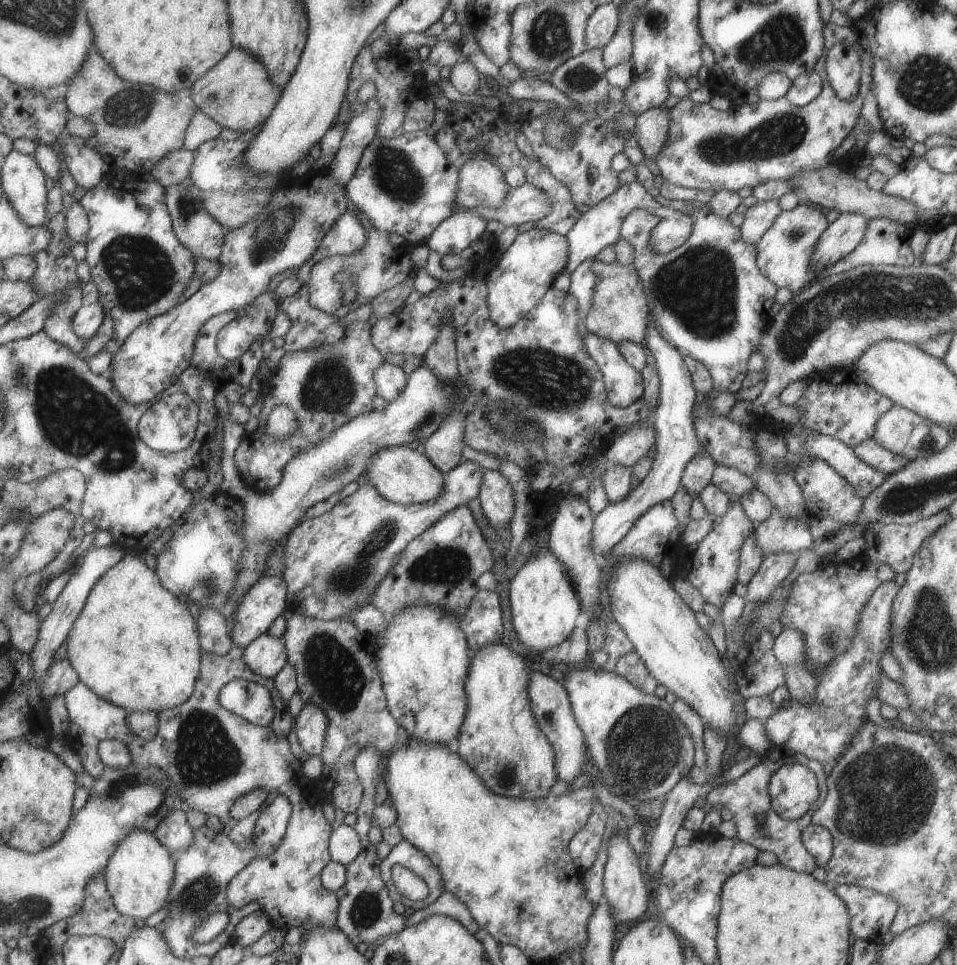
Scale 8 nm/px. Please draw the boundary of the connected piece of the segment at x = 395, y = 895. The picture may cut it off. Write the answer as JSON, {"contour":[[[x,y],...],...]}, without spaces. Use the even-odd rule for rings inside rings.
{"contour":[[[401,839],[395,846],[390,848],[389,854],[380,862],[380,875],[388,895],[393,902],[401,902],[406,908],[419,910],[431,904],[443,891],[444,884],[439,869],[425,856],[424,852],[411,846],[405,839]],[[394,864],[400,864],[416,874],[428,886],[428,895],[420,901],[410,901],[401,896],[393,884],[390,868]]]}

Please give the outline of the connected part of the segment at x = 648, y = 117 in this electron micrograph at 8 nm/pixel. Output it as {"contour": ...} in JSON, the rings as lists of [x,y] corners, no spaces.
{"contour":[[[661,105],[643,111],[635,119],[634,138],[644,158],[656,160],[666,143],[670,127],[670,109]]]}

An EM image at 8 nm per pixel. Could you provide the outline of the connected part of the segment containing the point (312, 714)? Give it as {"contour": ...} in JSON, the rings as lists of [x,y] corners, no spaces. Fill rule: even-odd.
{"contour":[[[303,704],[295,718],[295,734],[301,748],[311,757],[323,748],[327,719],[315,705]]]}

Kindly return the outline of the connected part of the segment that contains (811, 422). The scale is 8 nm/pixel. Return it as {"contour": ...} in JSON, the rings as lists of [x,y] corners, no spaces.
{"contour":[[[853,366],[810,372],[800,380],[803,394],[792,405],[801,413],[798,424],[823,435],[832,436],[847,447],[871,439],[877,419],[890,407],[886,396],[859,380]]]}

